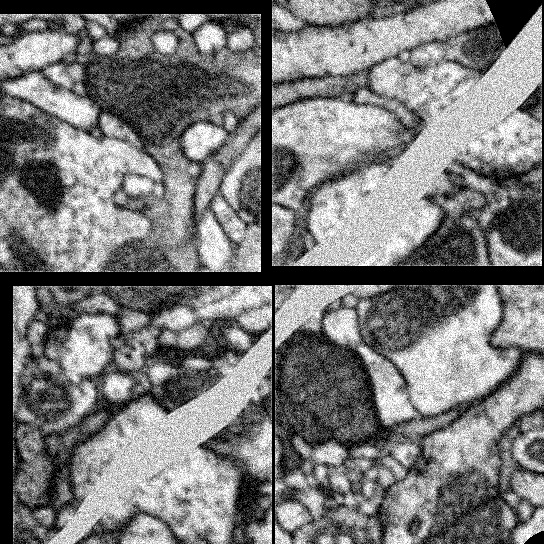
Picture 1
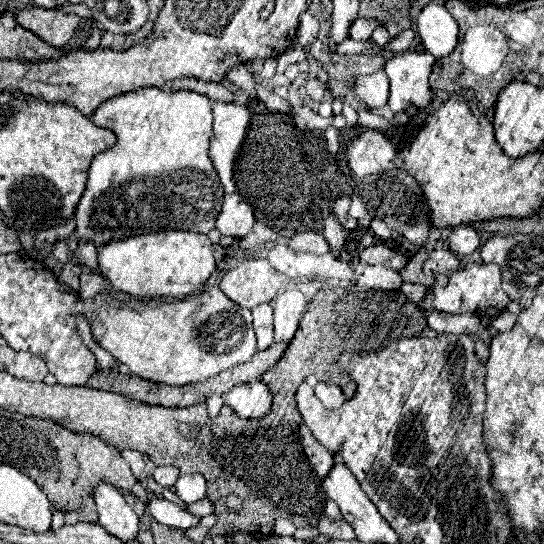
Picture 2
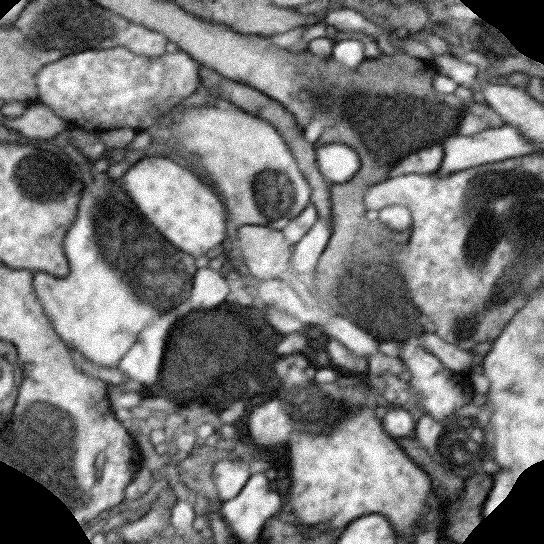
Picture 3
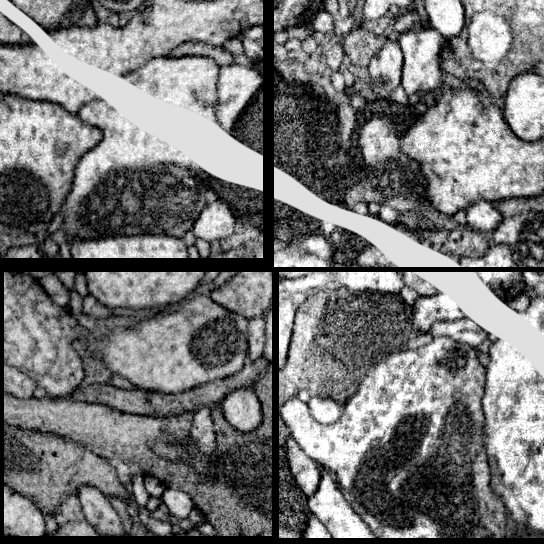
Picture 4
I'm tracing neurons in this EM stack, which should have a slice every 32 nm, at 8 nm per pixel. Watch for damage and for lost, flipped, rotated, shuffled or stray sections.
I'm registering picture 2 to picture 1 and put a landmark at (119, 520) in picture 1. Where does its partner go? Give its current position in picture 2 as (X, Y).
(532, 157)

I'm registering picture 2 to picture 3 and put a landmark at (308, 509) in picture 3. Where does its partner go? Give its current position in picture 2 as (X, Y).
(453, 115)

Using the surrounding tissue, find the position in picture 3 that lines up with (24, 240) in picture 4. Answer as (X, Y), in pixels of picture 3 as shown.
(75, 155)

